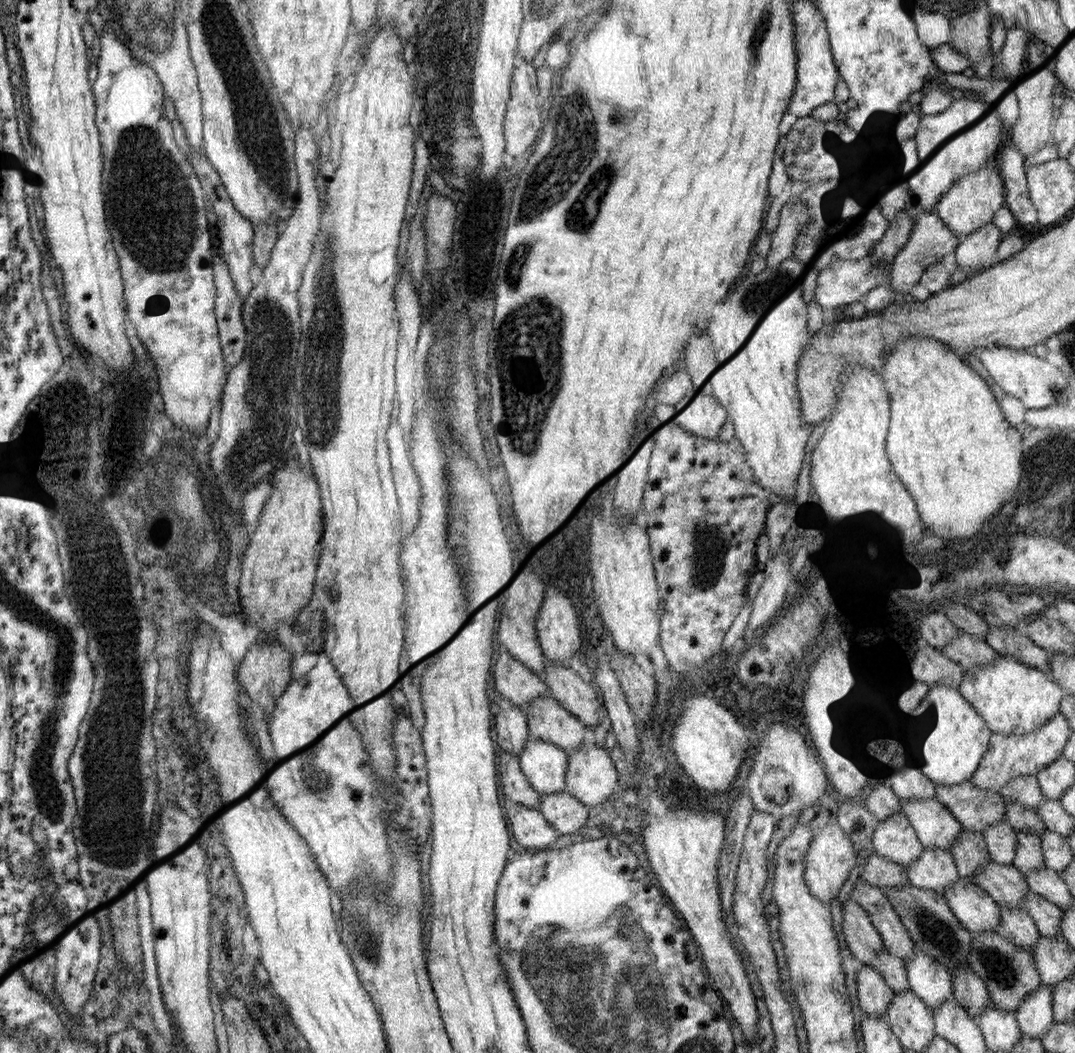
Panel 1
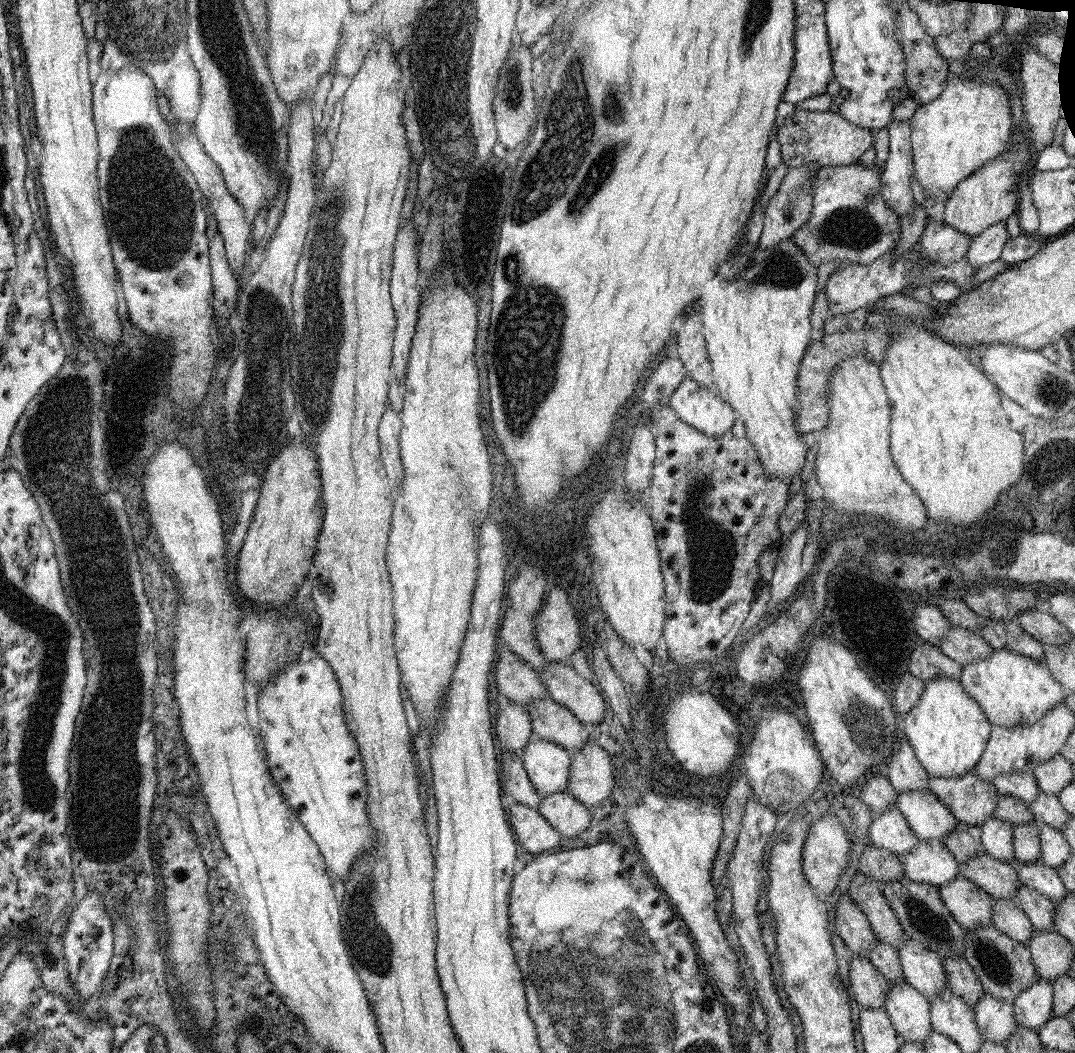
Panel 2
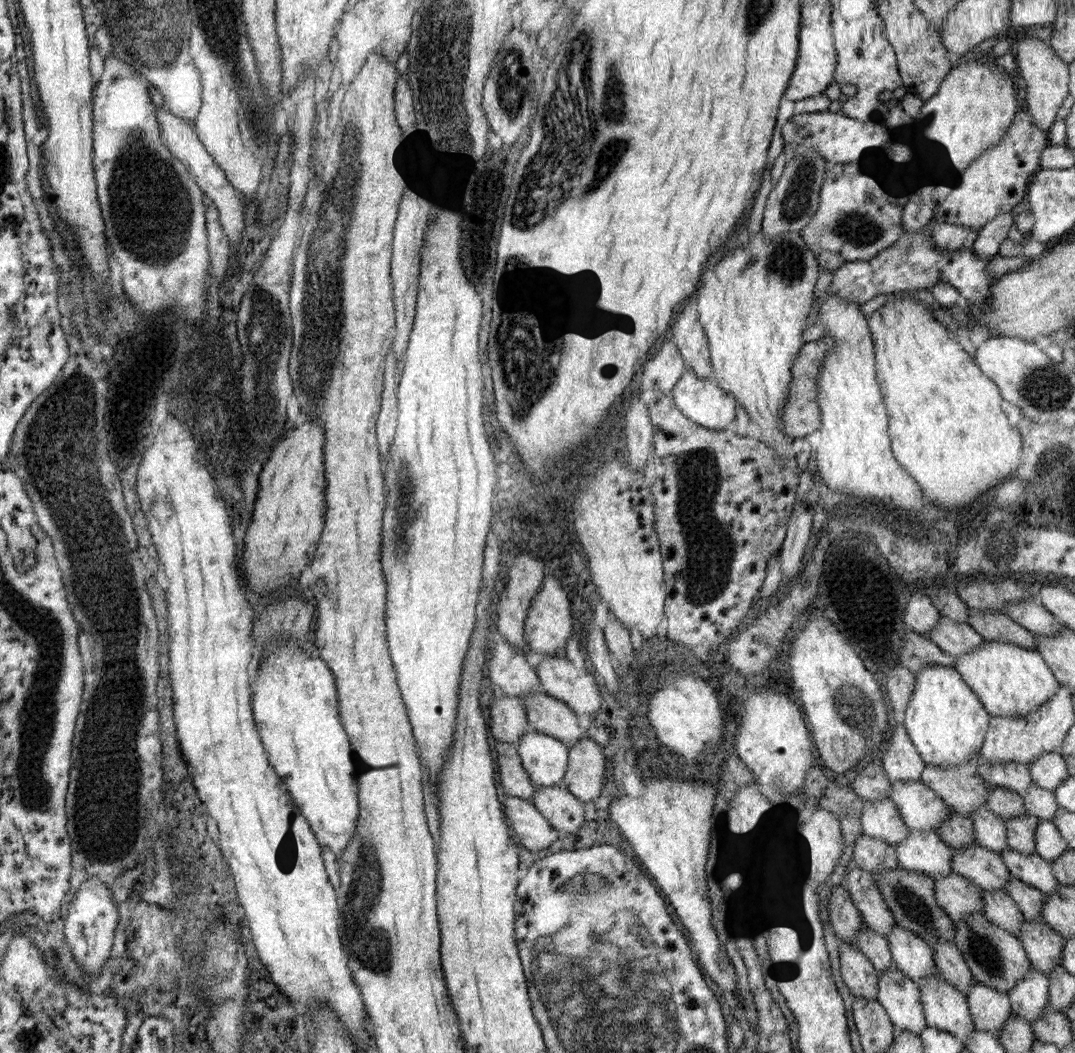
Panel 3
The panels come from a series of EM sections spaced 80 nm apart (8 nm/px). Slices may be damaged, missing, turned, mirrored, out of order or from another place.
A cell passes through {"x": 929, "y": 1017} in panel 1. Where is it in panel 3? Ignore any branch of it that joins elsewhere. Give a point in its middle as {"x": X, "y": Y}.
{"x": 899, "y": 994}

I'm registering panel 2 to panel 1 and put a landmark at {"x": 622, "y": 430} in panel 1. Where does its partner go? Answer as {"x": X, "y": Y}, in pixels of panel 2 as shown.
{"x": 617, "y": 424}

